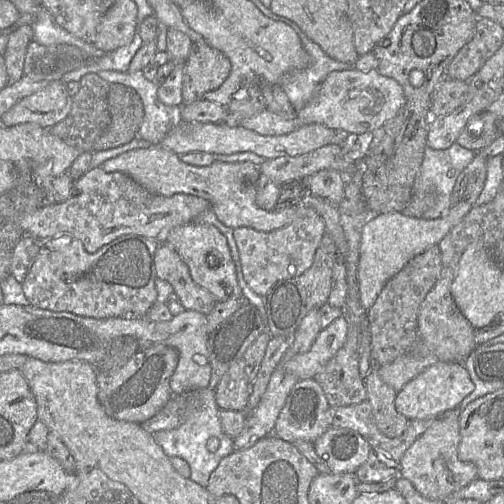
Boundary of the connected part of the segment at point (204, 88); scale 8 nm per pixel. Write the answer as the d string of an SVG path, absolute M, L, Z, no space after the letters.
M194 41L184 63L182 104L194 103L201 100L205 93L218 89L228 78L230 71L231 62L226 55L203 41Z

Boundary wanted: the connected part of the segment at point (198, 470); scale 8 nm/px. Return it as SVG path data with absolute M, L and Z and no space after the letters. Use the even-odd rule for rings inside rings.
M207 387L183 395L173 395L172 399L178 399L183 420L174 429L153 433L154 440L163 449L167 457L184 459L190 467L189 479L202 487L206 487L211 473L217 468L220 461L235 451L233 439L225 434L220 424L218 417L220 408L215 401L215 392ZM212 437L219 440L218 449L213 452L207 449L207 441Z

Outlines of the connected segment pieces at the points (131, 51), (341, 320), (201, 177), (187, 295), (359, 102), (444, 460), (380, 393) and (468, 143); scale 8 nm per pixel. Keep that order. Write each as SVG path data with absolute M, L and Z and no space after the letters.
M137 21L135 34L132 41L113 52L104 54L98 59L89 60L84 66L64 74L61 78L64 84L72 81L80 82L81 78L89 73L100 71L126 72L135 53L142 46L143 42L139 31L139 21Z
M341 315L329 326L321 329L309 351L282 362L282 366L299 380L314 378L344 345L347 332L348 321Z
M151 145L148 148L131 150L109 159L101 167L107 173L126 174L153 194L165 197L188 194L203 198L209 202L210 209L219 221L233 229L250 227L263 232L278 230L291 223L298 216L298 211L302 206L271 211L258 207L255 200L261 171L260 166L251 162L214 161L209 166L197 167L182 162L178 154L162 145Z
M160 243L154 263L157 278L172 285L175 297L186 310L205 315L213 310L216 299L193 281L188 266L172 245Z
M354 67L329 73L294 119L286 119L265 109L241 121L231 121L228 116L225 123L237 124L263 136L288 134L309 124L322 124L340 133L376 133L398 114L405 101L404 90L396 80L381 75L376 69L360 71Z
M459 416L439 417L404 452L399 460L399 476L409 480L423 496L447 500L454 492L477 478L476 466L458 457L460 442Z
M373 363L364 379L367 401L379 431L389 438L399 437L410 420L396 410L394 402L397 392L381 379L378 367Z
M487 110L475 114L467 121L456 143L479 152L503 134L500 130L500 121L501 118Z

